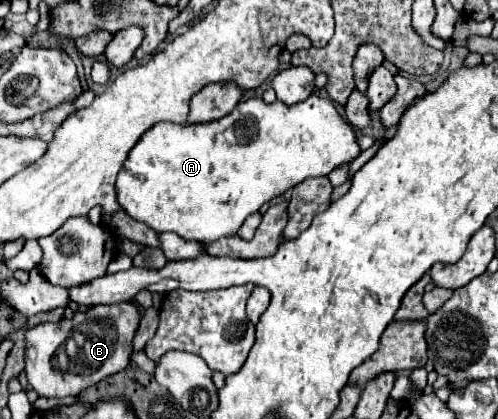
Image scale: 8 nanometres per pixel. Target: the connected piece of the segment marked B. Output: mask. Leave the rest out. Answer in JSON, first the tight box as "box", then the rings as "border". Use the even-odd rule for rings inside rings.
{"box":[25,302,141,398],"border":[[[133,302],[93,306],[71,320],[37,324],[25,330],[25,374],[33,390],[43,398],[77,396],[81,390],[123,370],[133,352],[133,336],[141,314]],[[69,342],[69,366],[61,364],[61,352]]]}

